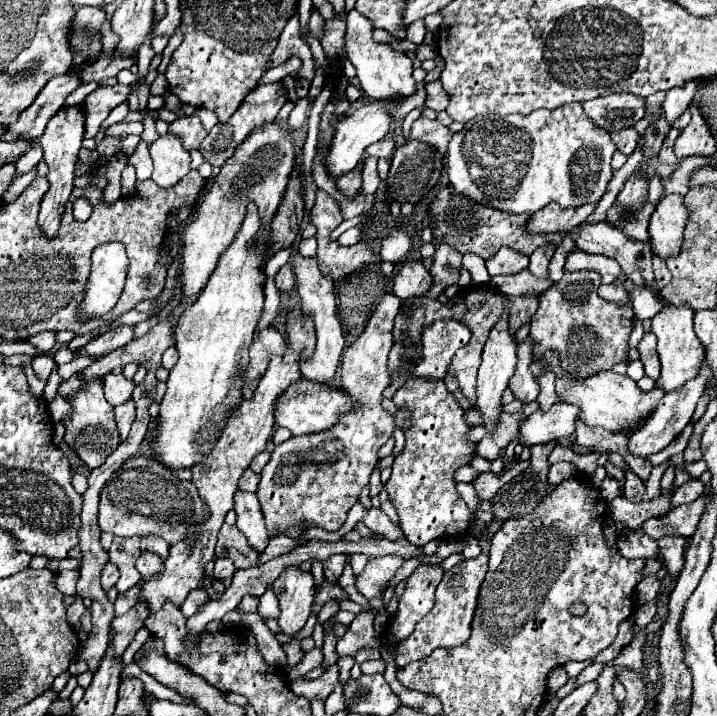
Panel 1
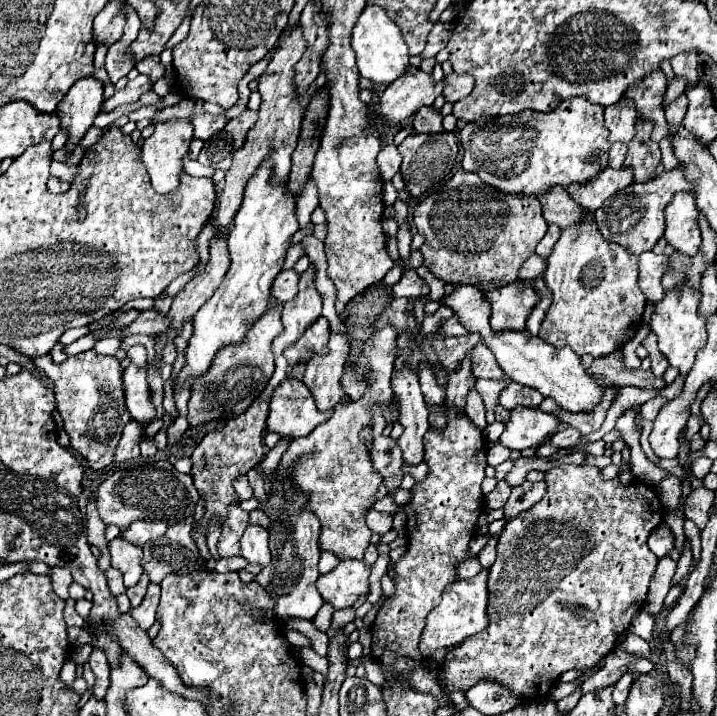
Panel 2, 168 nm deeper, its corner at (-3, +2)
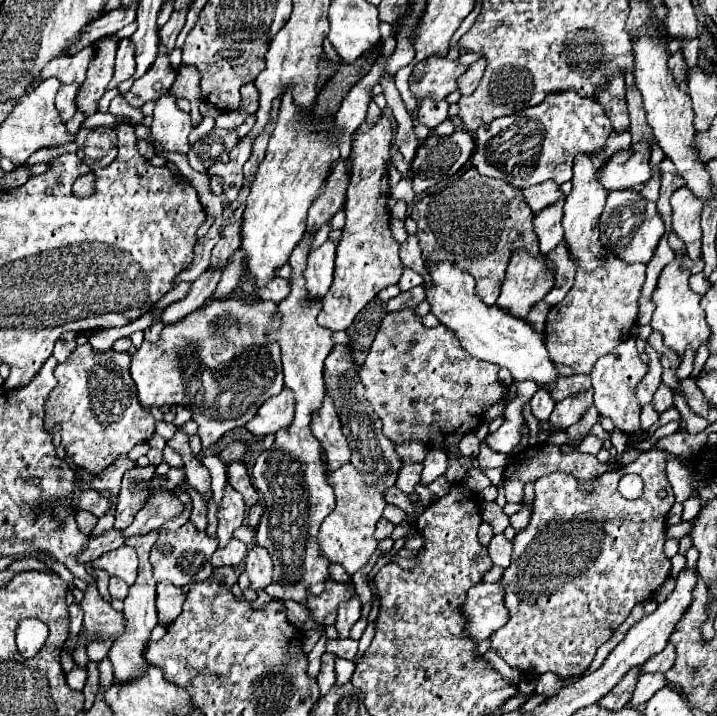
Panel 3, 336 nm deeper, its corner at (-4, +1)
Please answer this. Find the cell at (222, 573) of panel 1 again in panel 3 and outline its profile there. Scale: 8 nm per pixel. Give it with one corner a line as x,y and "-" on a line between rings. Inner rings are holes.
232,538
226,548
218,548
212,554
212,568
222,568
222,566
240,566
242,560
246,558
246,546
244,542

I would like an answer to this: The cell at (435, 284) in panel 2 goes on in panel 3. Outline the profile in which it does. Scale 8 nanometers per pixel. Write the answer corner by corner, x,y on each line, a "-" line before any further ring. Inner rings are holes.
408,236
408,240
400,246
400,260
402,260
404,266
410,266
414,272
418,272
424,278
424,284
428,284
428,282
432,284
432,278
430,278
430,274
428,274
428,270
424,266
416,236

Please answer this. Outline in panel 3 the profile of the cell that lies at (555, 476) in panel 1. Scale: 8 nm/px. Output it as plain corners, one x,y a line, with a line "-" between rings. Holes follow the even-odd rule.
520,502
520,510
510,516
510,524
518,532
518,530
522,530
522,526
526,526
528,520
530,520
530,506
526,502

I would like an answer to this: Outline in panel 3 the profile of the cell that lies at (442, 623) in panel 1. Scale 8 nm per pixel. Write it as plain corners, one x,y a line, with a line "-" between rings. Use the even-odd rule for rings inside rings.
478,582
468,592
460,606
464,616
464,636
474,642
486,640
494,630
506,624
506,608
502,602
504,594
498,582

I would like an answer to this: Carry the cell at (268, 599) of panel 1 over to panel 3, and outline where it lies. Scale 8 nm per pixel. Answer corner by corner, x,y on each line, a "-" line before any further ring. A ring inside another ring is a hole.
351,638
328,640
326,651
338,657
354,661
358,652
358,641

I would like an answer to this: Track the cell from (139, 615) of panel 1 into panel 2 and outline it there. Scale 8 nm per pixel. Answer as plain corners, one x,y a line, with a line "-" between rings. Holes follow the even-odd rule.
149,585
147,595
143,599
143,603
137,609
131,609
129,613
133,615
135,621
139,621
141,629
149,629
155,621
157,621
157,605
159,605
159,595
161,595
161,587
159,585

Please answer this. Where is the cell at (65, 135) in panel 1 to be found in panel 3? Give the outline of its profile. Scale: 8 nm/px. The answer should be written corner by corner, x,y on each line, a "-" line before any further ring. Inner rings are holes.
106,40
96,46
96,56
88,66
88,76
78,88
76,108
84,116
92,116
98,110
98,100
106,92
108,82
114,74
114,54
116,54
118,40

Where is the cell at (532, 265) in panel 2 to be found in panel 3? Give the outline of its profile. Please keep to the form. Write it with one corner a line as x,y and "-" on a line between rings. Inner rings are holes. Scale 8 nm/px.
562,244
558,248
554,248
550,254
546,254
544,258
546,258
546,264
554,266
554,286
544,298
544,301
552,307
564,300
570,286
574,284
576,266
574,266
574,260
570,258
570,254
566,254
566,246
562,246

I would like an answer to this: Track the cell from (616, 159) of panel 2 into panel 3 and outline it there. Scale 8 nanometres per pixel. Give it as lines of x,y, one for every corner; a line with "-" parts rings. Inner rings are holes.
630,132
610,134
610,142
606,142
606,150
602,154
594,154
594,158
578,154
578,158
574,158
574,188
572,194
566,196
562,226
564,244
572,254
578,270
576,282
566,298
552,306
548,312
544,342
554,362
566,364
578,374
588,374
598,358
612,352
620,342
630,338
638,320
638,298
646,278
646,264
628,264
602,246
598,238
598,218
604,210
608,190
602,190
594,178
594,170
598,170
602,162
620,150
628,150
628,146

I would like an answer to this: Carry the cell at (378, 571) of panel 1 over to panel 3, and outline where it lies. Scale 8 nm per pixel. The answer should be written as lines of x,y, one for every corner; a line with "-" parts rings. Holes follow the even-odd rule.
328,580
326,582
326,590
320,596
310,596
308,598
308,610
310,616
328,626
334,624
336,614
338,614
338,606
346,600
350,600
354,596
354,584
352,582
334,582

